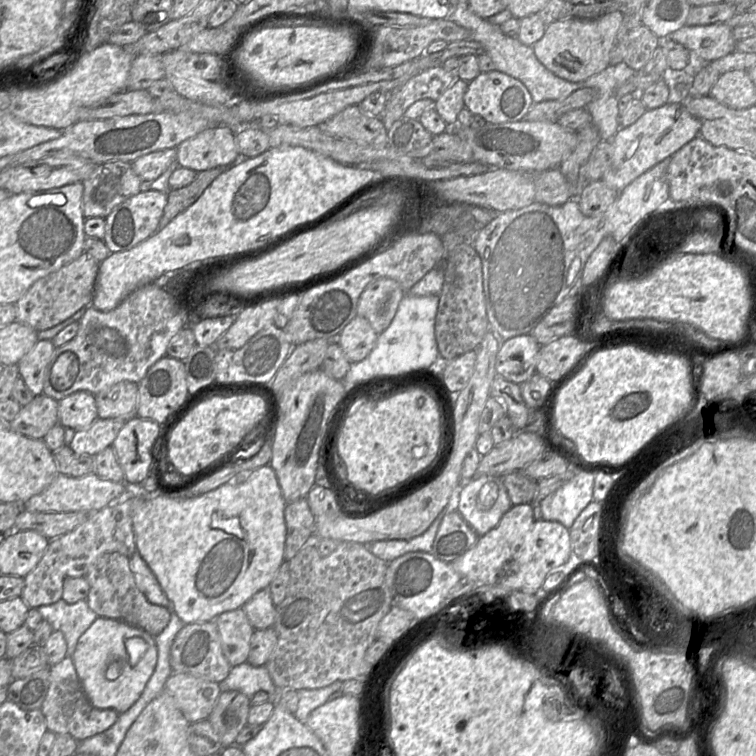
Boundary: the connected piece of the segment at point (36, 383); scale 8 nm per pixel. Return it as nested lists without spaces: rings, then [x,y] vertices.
[[[38,340],[34,347],[18,362],[19,376],[37,396],[43,393],[45,369],[54,351],[52,340]]]

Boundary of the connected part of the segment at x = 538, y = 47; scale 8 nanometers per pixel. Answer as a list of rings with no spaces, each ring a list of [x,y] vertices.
[[[614,11],[600,18],[586,20],[565,18],[547,25],[543,37],[532,46],[537,59],[553,74],[569,82],[579,82],[603,71],[622,23],[622,13]]]

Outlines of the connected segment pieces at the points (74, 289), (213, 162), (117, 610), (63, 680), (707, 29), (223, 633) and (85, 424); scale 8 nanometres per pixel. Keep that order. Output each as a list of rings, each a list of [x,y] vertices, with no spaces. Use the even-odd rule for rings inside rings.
[[[83,253],[60,269],[36,280],[15,303],[16,320],[29,325],[38,332],[56,326],[80,309],[90,306],[99,264],[92,256]]]
[[[210,126],[177,146],[178,166],[196,173],[220,166],[232,166],[241,159],[235,135],[235,129],[229,126]]]
[[[117,552],[105,553],[91,565],[85,579],[90,587],[86,601],[98,617],[124,621],[143,629],[153,637],[160,634],[168,625],[169,610],[149,602],[138,589],[135,576],[130,569],[129,557]]]
[[[65,657],[61,662],[50,667],[50,685],[42,704],[47,730],[59,734],[68,734],[77,741],[82,741],[109,729],[117,720],[119,713],[113,709],[94,707],[85,694],[72,657]]]
[[[725,23],[684,25],[672,32],[669,38],[682,44],[706,62],[712,62],[735,51],[737,41],[732,29]]]
[[[243,608],[225,611],[215,617],[222,652],[233,667],[248,659],[254,628]]]
[[[76,391],[58,401],[58,422],[78,431],[88,428],[98,418],[95,395]]]

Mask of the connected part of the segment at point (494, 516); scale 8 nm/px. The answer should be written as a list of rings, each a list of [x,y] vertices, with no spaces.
[[[502,476],[473,477],[458,489],[457,511],[479,537],[495,528],[512,506]]]

